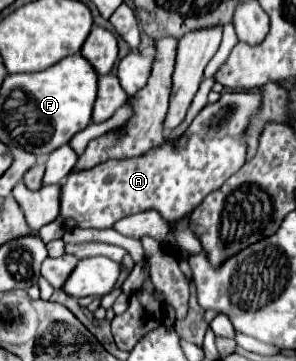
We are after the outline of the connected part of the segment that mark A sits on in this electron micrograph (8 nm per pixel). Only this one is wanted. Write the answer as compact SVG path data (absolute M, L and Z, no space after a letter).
M225 91L221 93L221 101L209 103L205 109L199 111L199 115L193 119L187 133L177 143L165 143L159 149L153 149L151 153L127 161L107 161L103 165L97 165L87 171L69 173L67 181L61 189L61 217L77 221L79 227L95 227L95 229L107 229L113 227L119 219L129 217L133 213L141 213L147 209L157 209L161 217L169 223L179 221L181 217L189 215L211 191L219 189L233 173L237 173L245 163L245 129L249 125L251 113L255 113L261 105L261 93L259 91Z

